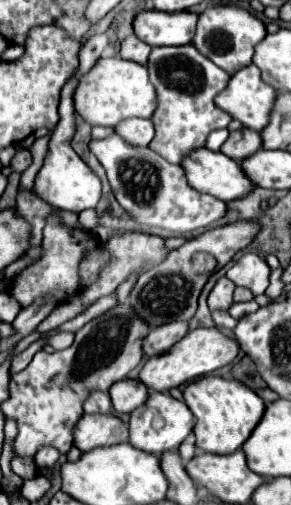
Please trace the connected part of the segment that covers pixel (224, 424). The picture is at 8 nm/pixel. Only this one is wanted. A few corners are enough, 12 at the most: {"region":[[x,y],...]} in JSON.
{"region":[[202,376],[184,390],[200,452],[232,454],[264,400],[238,380]]}

